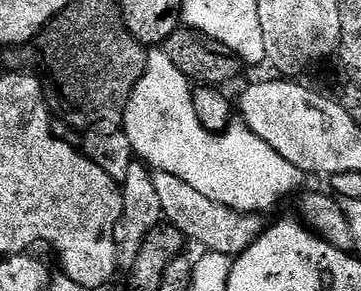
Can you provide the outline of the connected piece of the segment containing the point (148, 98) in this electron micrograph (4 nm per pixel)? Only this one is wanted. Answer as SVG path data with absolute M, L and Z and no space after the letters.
M155 48L148 53L145 76L137 80L137 88L133 88L133 96L129 96L129 104L121 115L130 153L136 159L142 160L152 171L179 176L194 191L201 192L218 204L230 206L239 213L259 214L271 210L286 194L298 188L299 181L305 178L303 171L285 160L285 156L275 152L246 124L232 124L222 133L203 128L193 106L192 89L189 79L181 73L177 64L173 64L173 60L169 60L166 49Z

